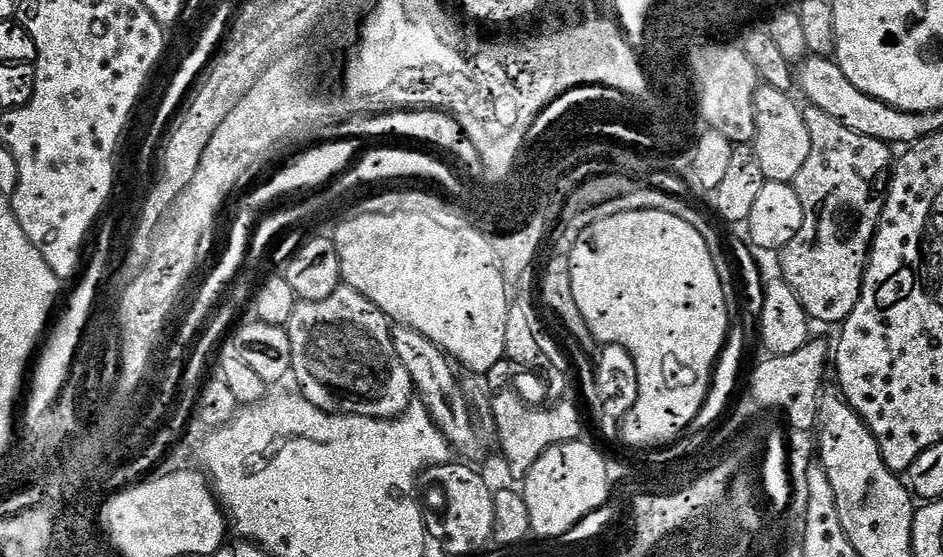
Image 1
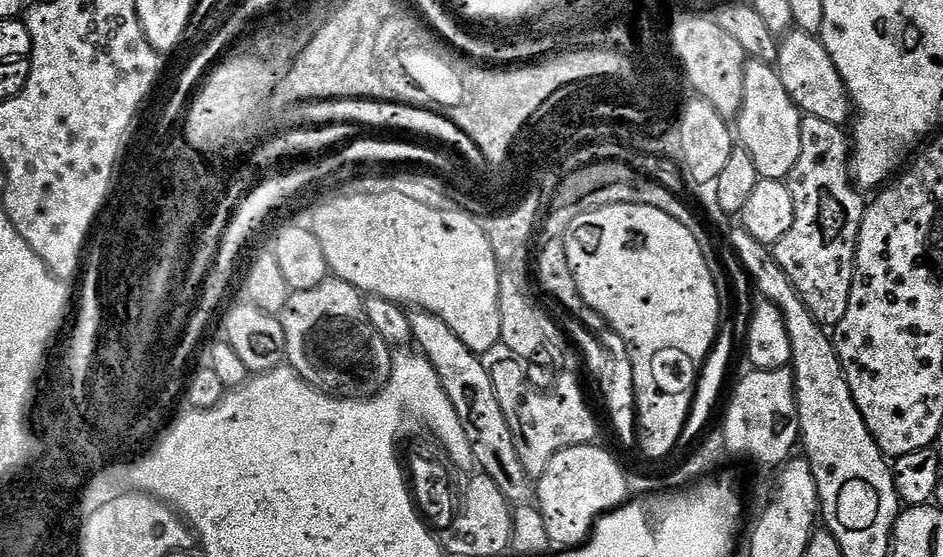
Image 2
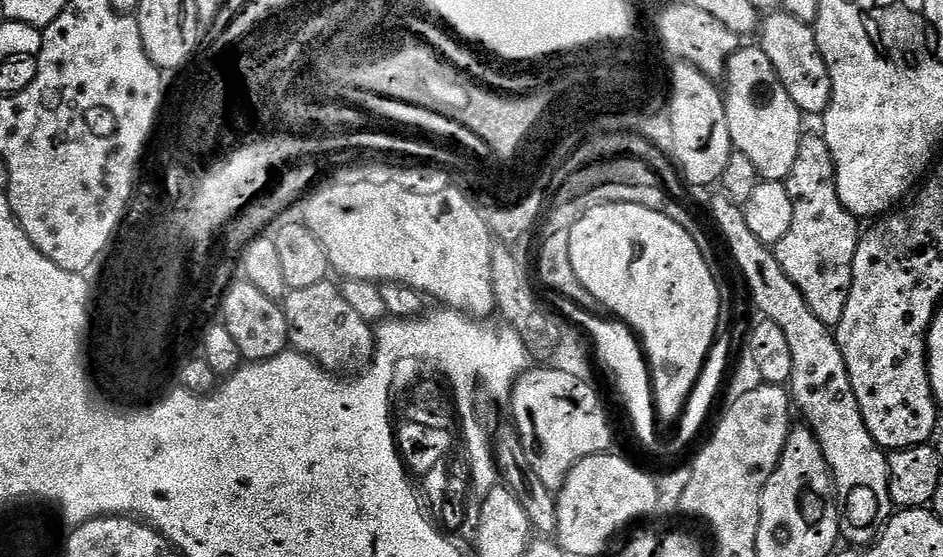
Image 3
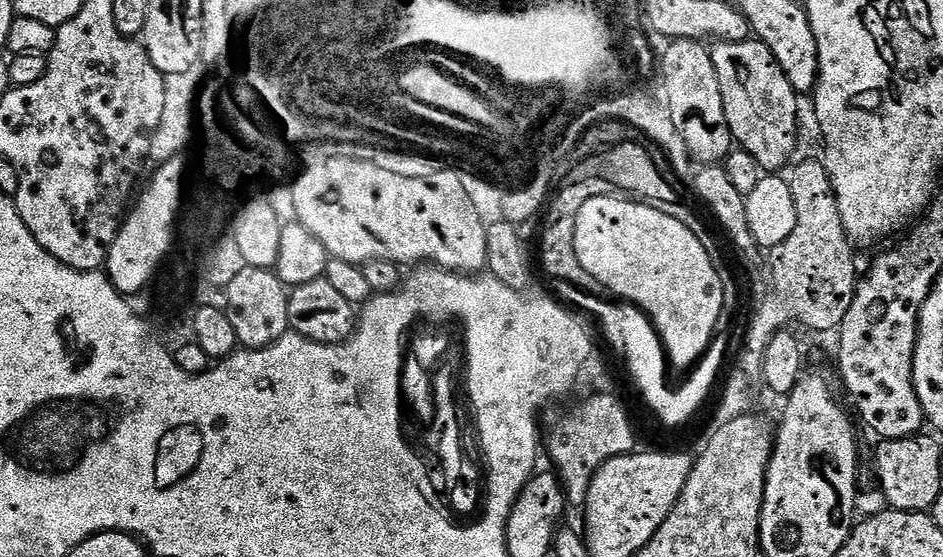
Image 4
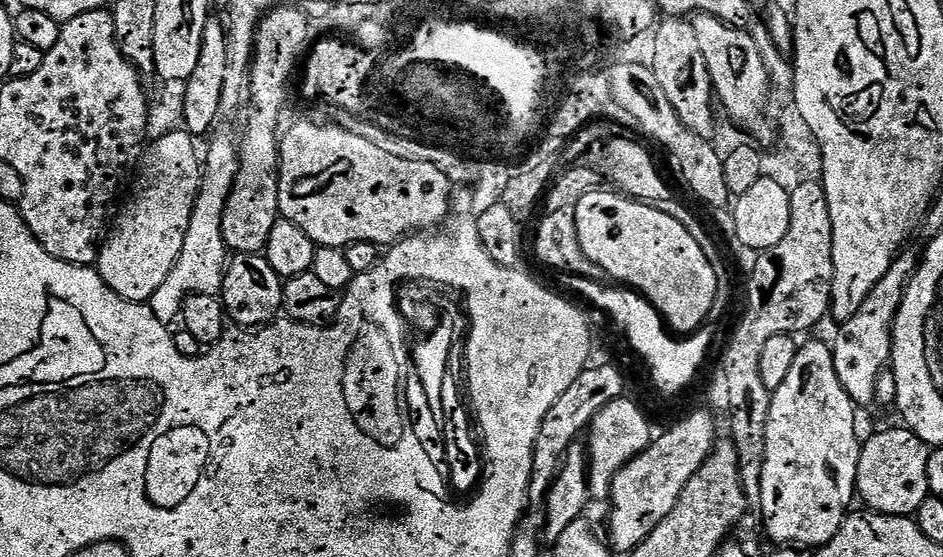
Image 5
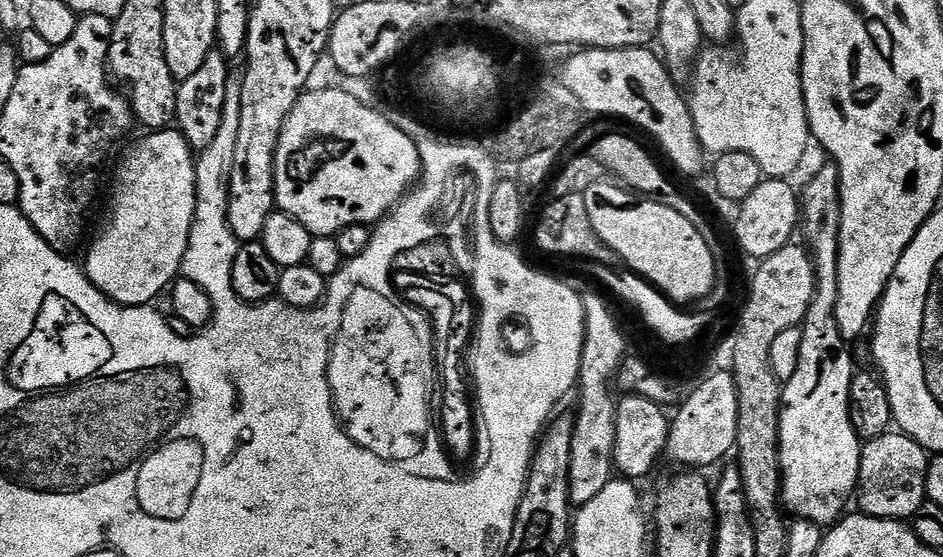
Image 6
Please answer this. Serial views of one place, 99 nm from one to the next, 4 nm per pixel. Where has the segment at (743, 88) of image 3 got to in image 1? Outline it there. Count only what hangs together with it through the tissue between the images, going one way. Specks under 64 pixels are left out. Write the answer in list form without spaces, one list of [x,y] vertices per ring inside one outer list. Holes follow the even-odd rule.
[[[767,86],[756,89],[756,138],[754,147],[758,154],[758,163],[762,166],[765,181],[773,180],[783,184],[792,184],[798,170],[806,163],[810,154],[810,133],[806,131],[806,122],[801,105],[792,101],[793,97],[782,90]]]

